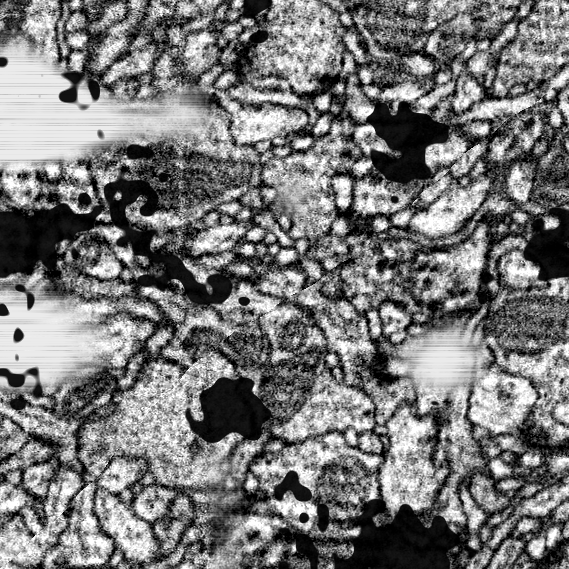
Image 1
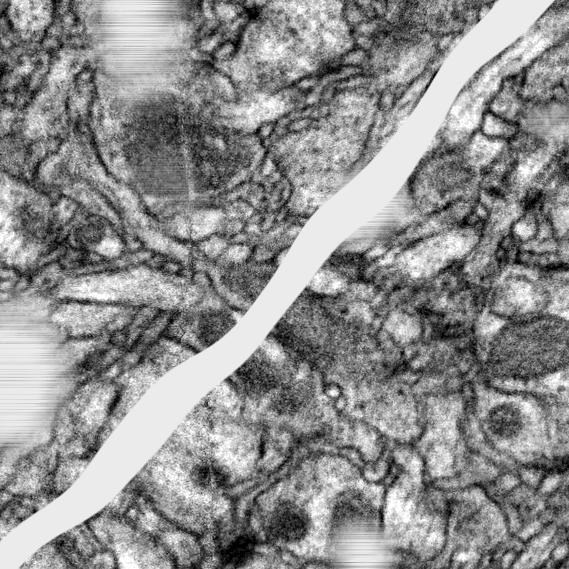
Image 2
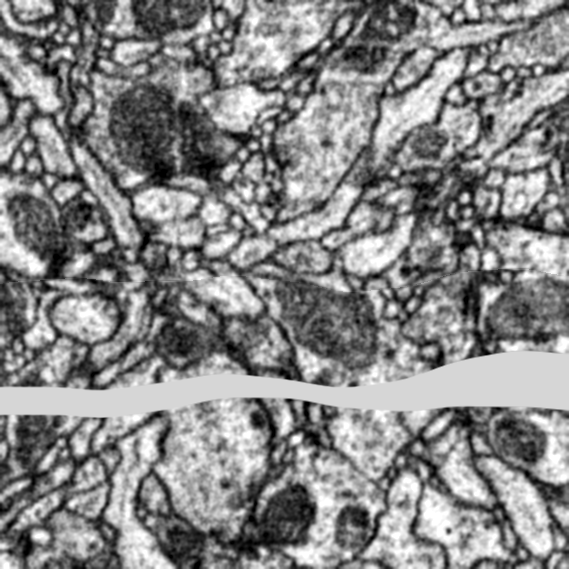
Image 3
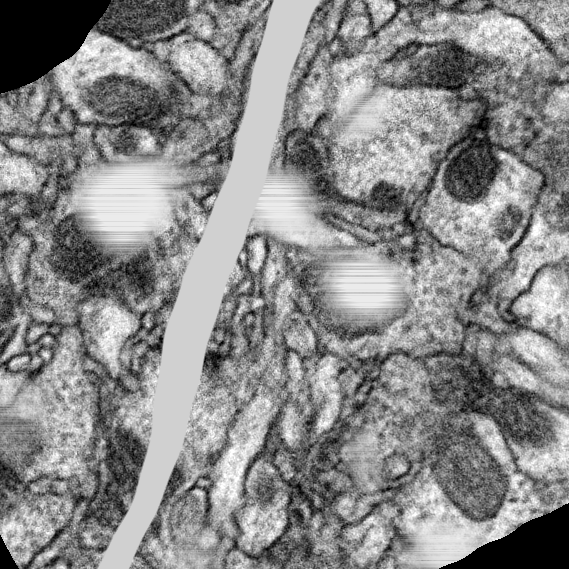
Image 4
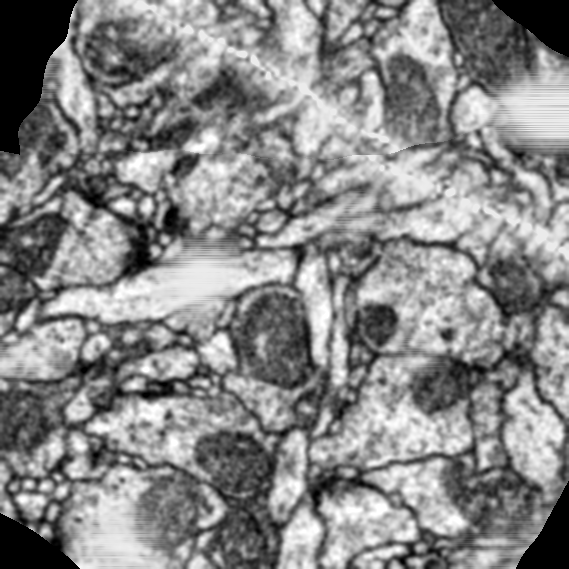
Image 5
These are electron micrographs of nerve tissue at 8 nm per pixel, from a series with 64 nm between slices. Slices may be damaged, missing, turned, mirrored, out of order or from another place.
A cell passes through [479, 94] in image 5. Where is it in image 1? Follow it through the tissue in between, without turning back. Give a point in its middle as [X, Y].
[114, 344]

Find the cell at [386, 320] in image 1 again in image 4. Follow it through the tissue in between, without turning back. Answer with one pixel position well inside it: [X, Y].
[350, 381]

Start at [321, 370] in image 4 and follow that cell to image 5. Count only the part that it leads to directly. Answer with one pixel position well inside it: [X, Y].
[219, 354]

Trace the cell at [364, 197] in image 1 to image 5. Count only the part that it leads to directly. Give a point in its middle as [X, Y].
[50, 352]

